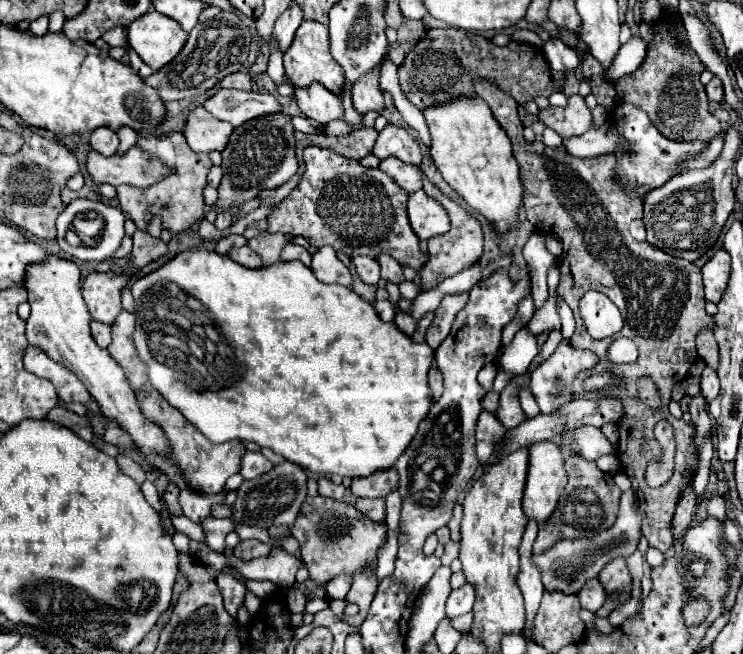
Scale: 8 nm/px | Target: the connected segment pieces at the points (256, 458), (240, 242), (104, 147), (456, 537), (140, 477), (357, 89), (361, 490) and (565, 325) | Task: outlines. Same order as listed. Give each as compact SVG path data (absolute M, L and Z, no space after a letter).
M244 452L242 464L240 464L240 474L246 480L256 478L268 470L272 470L272 462L268 462L260 452Z
M228 234L228 236L224 236L220 242L216 242L216 246L214 246L212 250L218 252L218 254L228 254L232 248L236 248L236 246L244 246L244 244L246 244L246 238L244 238L244 236Z
M98 128L90 134L90 146L102 156L112 156L118 148L118 136L108 128Z
M456 504L456 506L454 506L454 516L452 516L452 520L448 522L450 538L452 538L454 542L460 542L460 520L462 520L462 506Z
M118 454L118 456L116 456L116 462L118 462L118 468L120 468L126 476L130 476L134 482L142 484L142 482L146 480L144 470L142 470L140 464L136 464L132 458L128 458L128 456L124 456L124 454Z
M366 74L366 78L360 78L360 82L352 86L350 94L352 94L352 104L356 112L362 116L366 112L380 114L384 110L384 96L378 86L378 74Z
M396 468L380 474L372 474L368 478L354 478L352 480L352 494L362 498L386 498L392 490L398 488L398 472Z
M560 300L558 302L558 312L560 312L560 318L562 318L562 336L570 338L574 334L574 316L572 316L572 310L568 308L568 304L564 304Z

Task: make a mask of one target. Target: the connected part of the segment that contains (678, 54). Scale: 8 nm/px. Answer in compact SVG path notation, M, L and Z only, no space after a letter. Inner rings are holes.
M662 8L660 18L654 22L654 40L648 44L644 64L636 72L624 74L616 82L616 92L618 98L636 102L636 106L648 114L652 124L666 138L676 138L680 142L704 138L704 142L710 142L722 130L722 126L718 118L708 112L706 88L700 82L700 74L704 70L706 66L688 46L686 30L680 26L680 14L676 10ZM680 42L686 42L686 48L682 48Z

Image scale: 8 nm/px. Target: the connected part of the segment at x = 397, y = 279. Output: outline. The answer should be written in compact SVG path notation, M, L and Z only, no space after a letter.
M380 254L378 258L378 264L380 264L380 270L382 270L382 278L386 282L394 282L394 284L400 284L404 280L402 276L402 266L388 254Z

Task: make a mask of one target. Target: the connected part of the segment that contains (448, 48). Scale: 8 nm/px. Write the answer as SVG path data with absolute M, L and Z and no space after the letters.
M444 28L444 34L438 38L420 40L398 68L402 92L420 110L432 104L448 102L456 96L472 96L472 82L478 76L492 78L504 92L512 94L518 104L524 104L538 94L550 96L550 92L556 92L550 66L540 48L518 42L510 42L508 46L500 48L480 34L456 28Z

